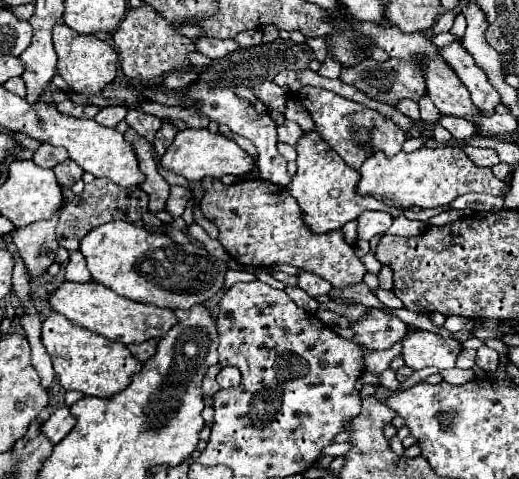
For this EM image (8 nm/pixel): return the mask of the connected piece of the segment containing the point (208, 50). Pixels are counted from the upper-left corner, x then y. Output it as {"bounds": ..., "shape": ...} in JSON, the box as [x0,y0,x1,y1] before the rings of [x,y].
{"bounds":[195,38,239,58],"shape":[[[197,38],[195,40],[195,50],[201,52],[207,58],[223,58],[229,52],[235,52],[239,44],[233,40],[217,40],[217,38]]]}

